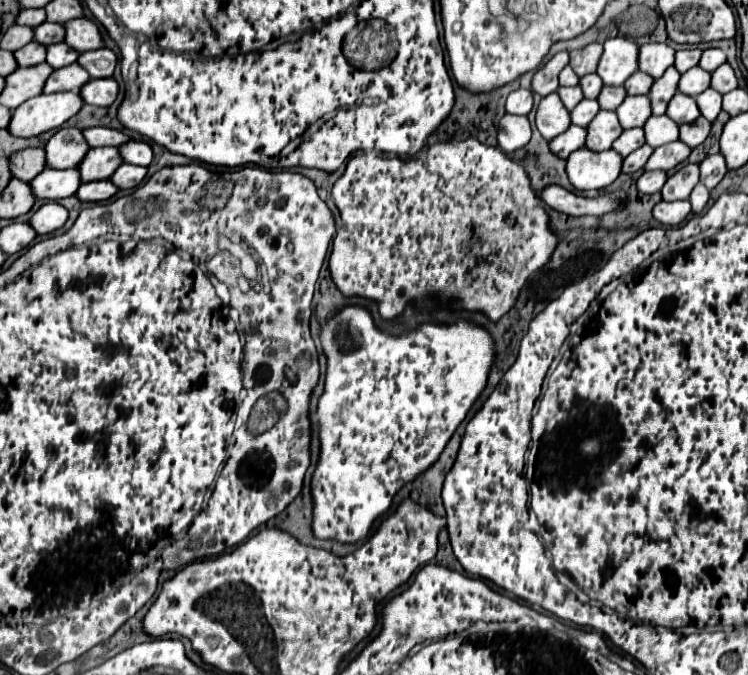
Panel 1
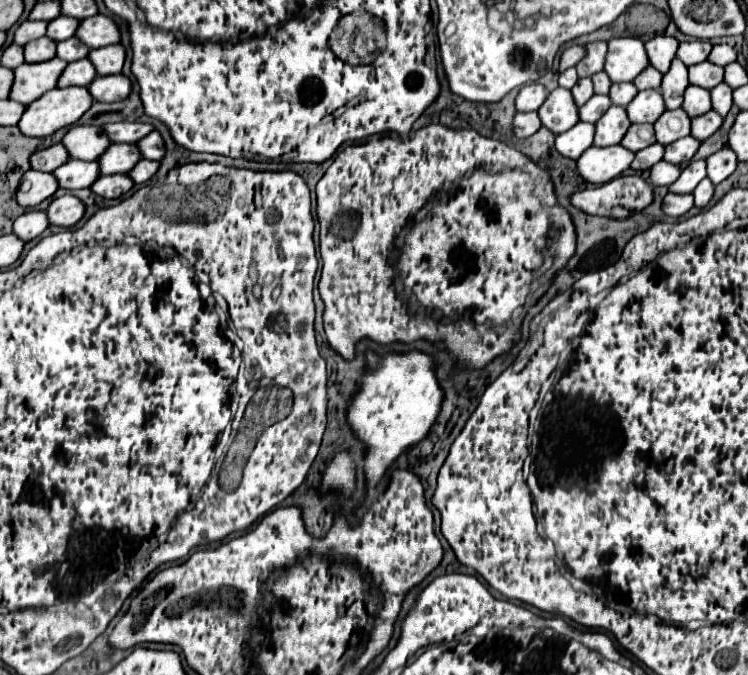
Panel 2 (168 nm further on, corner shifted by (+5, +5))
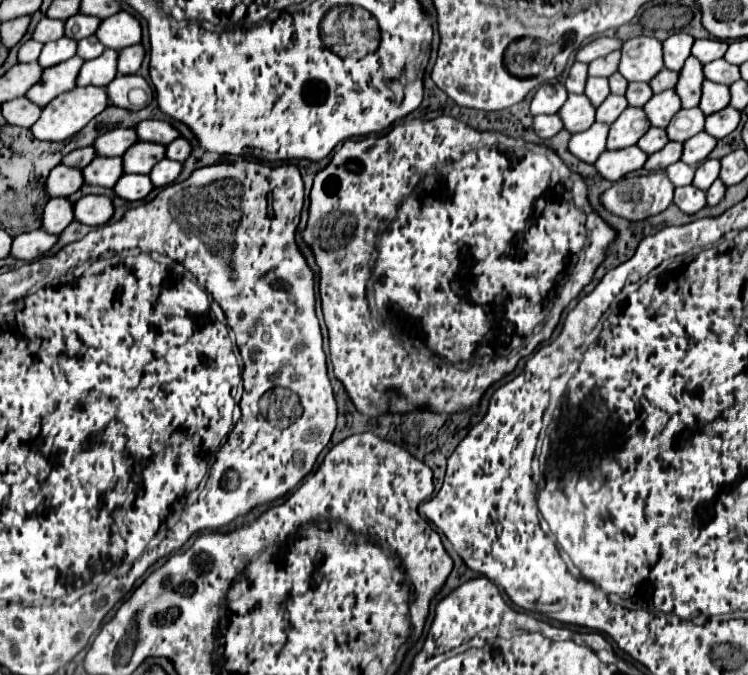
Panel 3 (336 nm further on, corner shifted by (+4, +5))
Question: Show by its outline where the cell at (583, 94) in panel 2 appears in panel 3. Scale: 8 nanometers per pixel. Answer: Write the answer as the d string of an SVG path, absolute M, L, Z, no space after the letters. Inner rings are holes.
M588 78L584 94L586 94L586 96L588 96L588 100L592 102L592 106L600 106L600 104L602 104L602 100L610 94L608 78Z

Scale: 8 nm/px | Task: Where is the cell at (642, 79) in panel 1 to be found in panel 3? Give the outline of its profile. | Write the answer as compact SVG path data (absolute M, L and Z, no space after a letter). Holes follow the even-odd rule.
M660 70L648 84L652 88L652 92L662 92L662 90L668 90L668 88L674 88L676 86L676 80L678 80L678 72L672 72L672 70Z

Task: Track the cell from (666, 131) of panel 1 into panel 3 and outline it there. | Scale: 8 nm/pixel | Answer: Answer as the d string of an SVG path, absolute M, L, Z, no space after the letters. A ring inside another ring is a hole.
M692 108L692 110L680 110L668 124L666 134L670 140L674 142L684 142L692 136L696 136L698 132L704 130L704 114L700 108Z

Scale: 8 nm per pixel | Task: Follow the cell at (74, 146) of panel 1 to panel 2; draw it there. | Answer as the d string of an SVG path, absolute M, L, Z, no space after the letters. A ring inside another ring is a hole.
M73 126L65 134L63 144L71 152L71 158L99 160L111 146L111 140L99 126Z

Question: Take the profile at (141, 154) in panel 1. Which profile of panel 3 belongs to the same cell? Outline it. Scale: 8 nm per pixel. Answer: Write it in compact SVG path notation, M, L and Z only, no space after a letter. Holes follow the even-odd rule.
M176 138L172 140L172 144L166 146L166 158L168 160L178 160L178 162L184 162L190 154L190 144L184 140L184 138Z

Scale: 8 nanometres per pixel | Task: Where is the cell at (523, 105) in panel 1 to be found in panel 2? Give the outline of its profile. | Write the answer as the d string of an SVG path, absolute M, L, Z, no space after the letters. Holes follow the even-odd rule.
M527 84L521 88L517 100L515 100L515 106L517 106L517 112L531 112L531 110L537 110L543 106L543 102L547 100L549 92L545 90L543 84Z

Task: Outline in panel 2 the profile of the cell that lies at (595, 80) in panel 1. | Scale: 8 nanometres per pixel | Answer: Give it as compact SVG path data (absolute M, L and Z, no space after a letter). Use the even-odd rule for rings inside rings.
M597 72L593 78L593 84L595 84L595 94L609 94L609 88L611 88L611 80L607 76L607 72Z

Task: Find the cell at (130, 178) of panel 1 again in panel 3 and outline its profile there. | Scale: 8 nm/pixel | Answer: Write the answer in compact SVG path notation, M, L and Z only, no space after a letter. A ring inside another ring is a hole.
M164 158L164 160L160 160L156 164L156 168L152 168L152 172L148 176L150 176L150 180L152 180L154 186L162 188L162 186L172 184L178 178L180 170L182 170L182 164L180 162L174 162L174 160L166 160Z

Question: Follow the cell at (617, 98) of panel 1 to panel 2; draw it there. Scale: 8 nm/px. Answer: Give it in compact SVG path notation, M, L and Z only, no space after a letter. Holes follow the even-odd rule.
M613 84L611 86L611 92L609 92L609 98L613 100L613 104L617 104L617 106L627 106L633 98L635 98L635 94L637 94L639 90L635 88L635 84Z

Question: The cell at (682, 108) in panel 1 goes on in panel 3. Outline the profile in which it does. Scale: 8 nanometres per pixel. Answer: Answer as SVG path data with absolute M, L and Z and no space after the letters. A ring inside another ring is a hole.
M704 80L704 84L702 84L702 98L700 98L700 104L698 104L704 114L718 112L718 110L726 108L728 102L730 102L728 86Z

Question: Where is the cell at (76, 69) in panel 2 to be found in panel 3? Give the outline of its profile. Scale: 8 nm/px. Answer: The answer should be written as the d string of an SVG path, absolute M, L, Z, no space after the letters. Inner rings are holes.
M106 50L94 60L86 60L76 78L76 86L106 86L116 76L116 50Z

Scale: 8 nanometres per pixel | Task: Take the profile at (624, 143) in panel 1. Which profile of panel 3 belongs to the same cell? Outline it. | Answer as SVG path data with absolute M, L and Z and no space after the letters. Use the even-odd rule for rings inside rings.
M650 126L648 132L638 140L636 146L640 146L640 150L644 150L646 154L652 154L656 150L662 150L668 142L668 136L666 136L666 130L664 128L654 128Z

